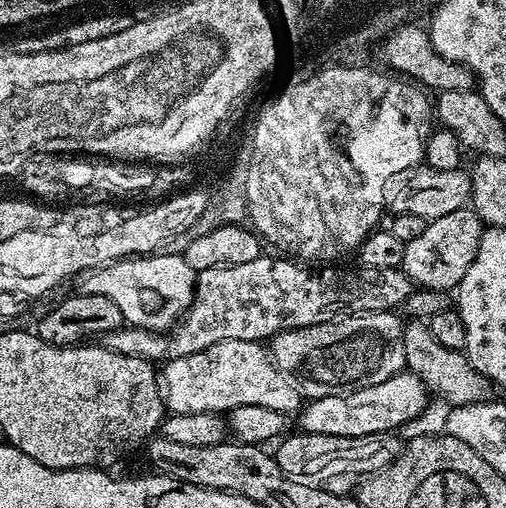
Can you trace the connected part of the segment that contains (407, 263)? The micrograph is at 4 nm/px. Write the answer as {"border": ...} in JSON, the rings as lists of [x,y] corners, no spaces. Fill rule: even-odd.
{"border":[[[470,208],[449,212],[449,216],[432,218],[419,236],[405,243],[401,269],[416,287],[454,291],[477,256],[479,237],[483,235],[484,229],[484,223]]]}

